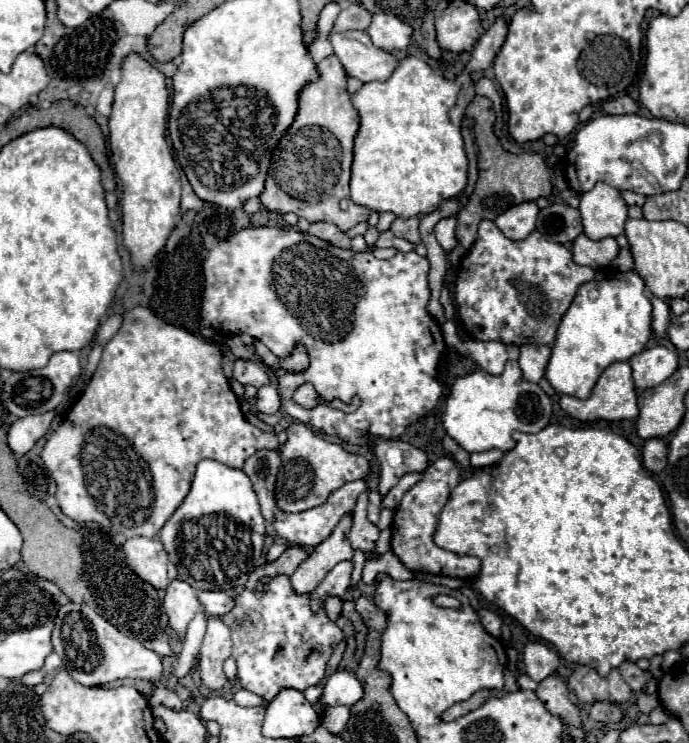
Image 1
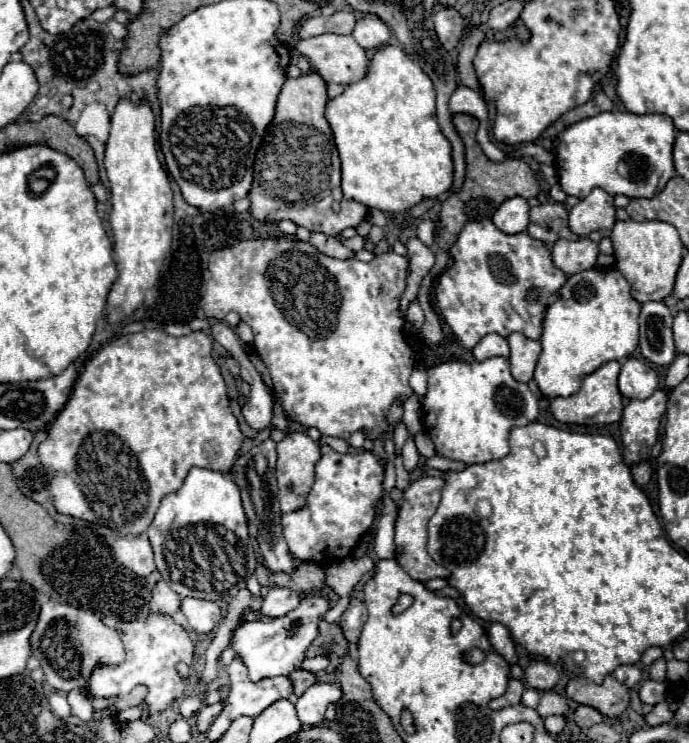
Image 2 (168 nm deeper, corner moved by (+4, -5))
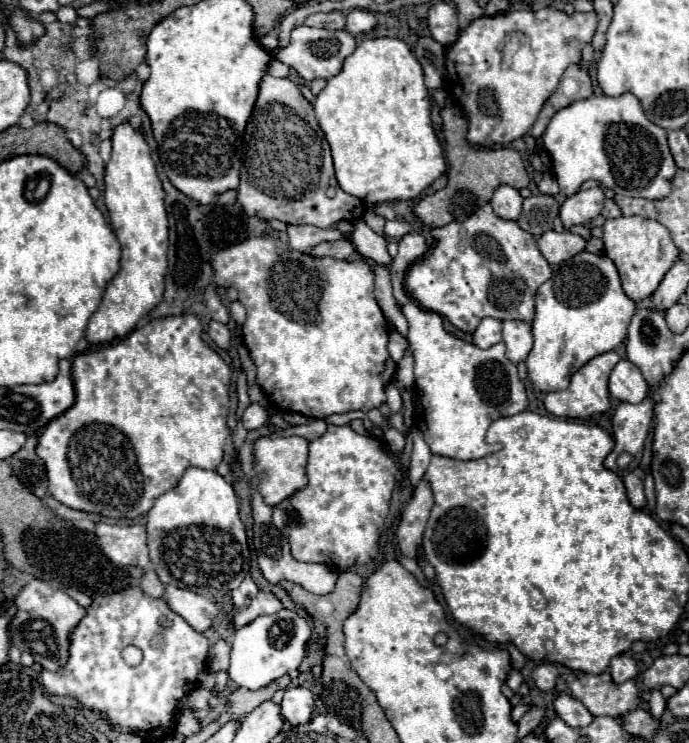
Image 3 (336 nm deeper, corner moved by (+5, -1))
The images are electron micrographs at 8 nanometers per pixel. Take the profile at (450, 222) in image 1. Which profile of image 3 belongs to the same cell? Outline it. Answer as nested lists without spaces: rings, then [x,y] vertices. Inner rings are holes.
[[[386,221],[386,227],[384,227],[384,235],[386,237],[392,237],[392,239],[400,239],[402,235],[410,233],[412,231],[412,225],[408,225],[406,221]]]

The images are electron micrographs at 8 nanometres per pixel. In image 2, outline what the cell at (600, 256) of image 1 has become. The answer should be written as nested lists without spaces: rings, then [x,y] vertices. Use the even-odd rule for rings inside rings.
[[[577,239],[577,241],[557,241],[551,249],[555,265],[565,275],[575,275],[579,271],[593,269],[599,257],[599,243],[591,239]]]

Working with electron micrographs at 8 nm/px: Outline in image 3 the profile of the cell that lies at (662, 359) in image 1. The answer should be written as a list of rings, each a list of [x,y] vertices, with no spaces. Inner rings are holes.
[[[622,359],[610,373],[608,391],[610,391],[610,397],[614,397],[618,401],[640,403],[648,397],[650,387],[644,381],[642,373],[638,373],[638,369],[634,369],[634,365],[630,365],[630,361]]]

